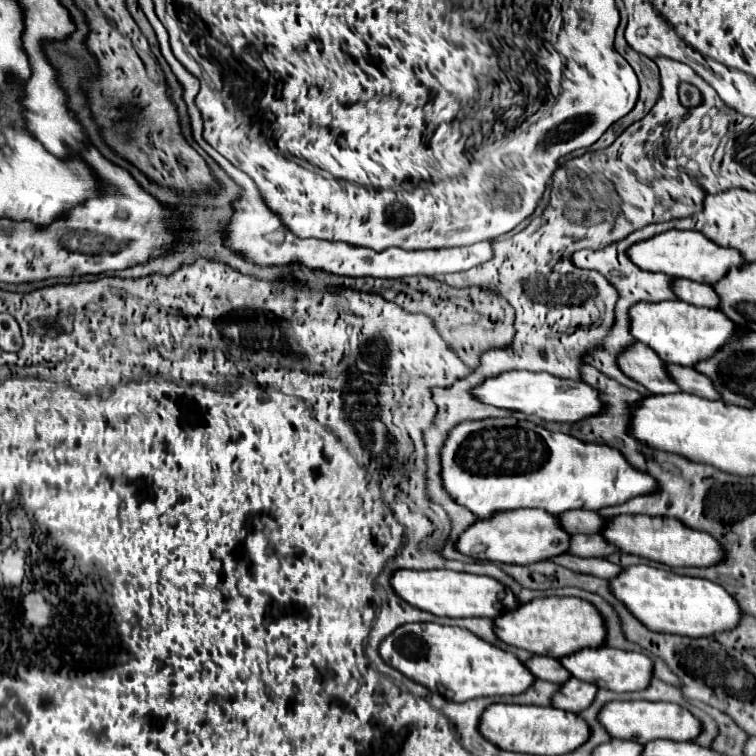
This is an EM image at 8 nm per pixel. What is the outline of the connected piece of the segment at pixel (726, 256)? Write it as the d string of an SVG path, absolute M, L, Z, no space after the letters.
M667 230L667 232L661 232L659 236L653 236L649 240L643 240L643 242L637 242L635 246L631 246L627 250L627 256L641 270L663 272L667 276L689 278L689 280L707 282L707 284L713 284L713 282L721 280L731 268L737 268L737 266L745 264L743 256L737 250L721 248L721 246L713 244L711 240L707 240L701 232L693 232L693 230Z

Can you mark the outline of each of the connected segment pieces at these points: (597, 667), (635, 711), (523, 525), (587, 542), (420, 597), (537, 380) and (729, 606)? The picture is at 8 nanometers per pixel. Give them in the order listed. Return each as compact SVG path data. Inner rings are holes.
M609 646L603 648L583 648L583 652L575 652L575 656L563 656L559 660L567 672L571 672L573 678L577 680L587 680L591 684L597 684L597 688L605 688L611 692L637 692L645 690L651 680L651 668L653 662L649 656L641 652L625 652L625 650L615 650Z
M627 700L627 702L607 702L599 710L599 722L613 738L635 740L639 744L647 744L657 738L667 738L675 742L687 742L701 732L701 724L687 708L669 702L643 702L643 700Z
M505 510L497 512L487 520L473 522L457 540L455 550L491 562L507 562L507 564L531 564L539 560L547 560L551 556L567 552L569 534L561 530L559 518L547 514L543 510Z
M571 534L571 548L569 554L575 556L597 556L603 558L607 554L617 552L611 544L607 544L601 536L597 534Z
M395 570L391 576L393 592L407 604L431 612L435 616L467 618L467 616L487 616L497 618L499 614L513 610L517 600L509 588L493 578L453 572L453 570Z
M503 372L499 376L485 378L481 384L469 390L471 396L483 404L491 404L505 410L517 410L523 414L533 414L543 420L553 422L567 422L573 424L581 418L593 416L601 410L601 400L597 390L587 386L581 380L563 380L557 376L551 376L547 372Z
M627 566L609 580L611 594L625 604L625 608L639 618L639 622L655 632L669 632L681 636L711 636L721 630L737 626L741 612L735 600L715 582L679 576L651 566Z

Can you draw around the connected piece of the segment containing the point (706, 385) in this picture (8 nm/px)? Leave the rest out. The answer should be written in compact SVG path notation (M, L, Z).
M667 364L667 372L671 372L671 380L675 380L675 384L679 384L681 392L689 392L707 400L719 400L717 390L713 388L711 380L699 372L695 372L693 368L687 366L677 366L677 364Z

